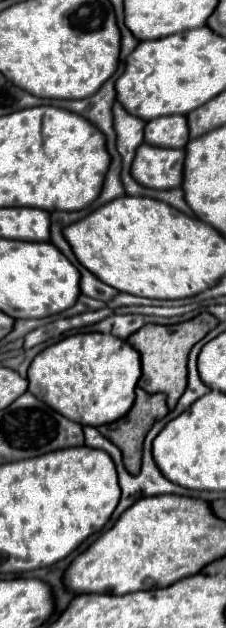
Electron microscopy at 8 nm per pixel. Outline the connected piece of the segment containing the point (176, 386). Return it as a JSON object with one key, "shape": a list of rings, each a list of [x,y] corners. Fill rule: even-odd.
{"shape":[[[145,324],[141,330],[137,330],[135,334],[131,334],[127,338],[127,342],[141,354],[141,380],[139,380],[139,388],[143,388],[149,394],[155,392],[163,392],[167,396],[167,406],[175,408],[179,396],[183,394],[185,386],[187,386],[187,354],[191,350],[191,346],[187,344],[177,344],[175,340],[167,340],[167,334],[163,334],[163,330],[167,330],[167,326],[157,326],[157,324]]]}

